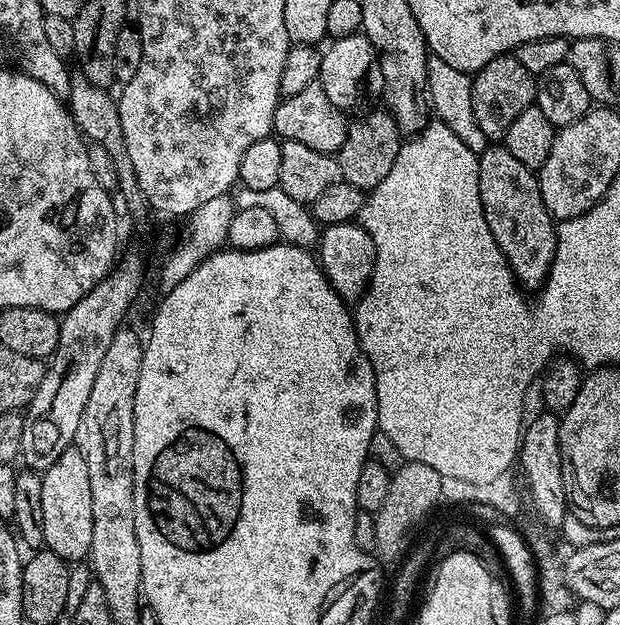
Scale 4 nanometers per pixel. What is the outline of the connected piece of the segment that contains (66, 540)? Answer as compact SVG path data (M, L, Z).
M72 446L61 454L61 458L51 468L42 473L41 510L45 514L45 548L46 551L60 556L62 560L76 562L90 557L93 542L93 494L89 484L89 466L85 462L82 451Z

